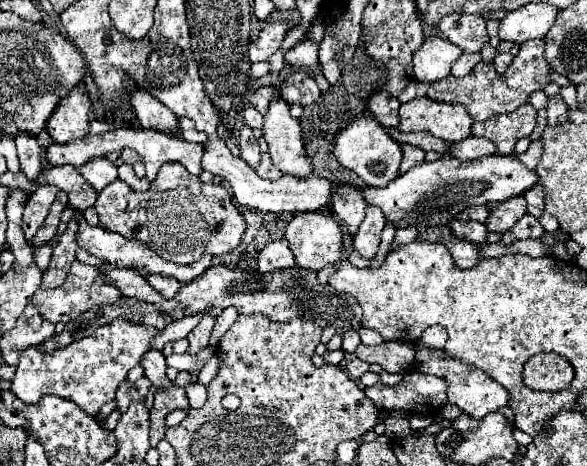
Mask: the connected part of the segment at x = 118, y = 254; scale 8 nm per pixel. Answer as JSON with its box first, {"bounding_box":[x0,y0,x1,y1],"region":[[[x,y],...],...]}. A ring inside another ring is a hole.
{"bounding_box":[78,213,214,283],"region":[[[78,213],[78,221],[80,221],[80,231],[78,231],[78,245],[82,249],[86,249],[90,255],[102,259],[102,261],[108,261],[112,267],[116,269],[134,269],[134,271],[146,271],[148,275],[166,275],[166,277],[174,277],[178,283],[190,283],[194,281],[202,271],[206,271],[206,267],[210,267],[214,263],[214,257],[212,255],[202,255],[196,263],[192,265],[178,265],[178,263],[170,263],[166,261],[164,257],[160,257],[158,253],[154,253],[146,243],[140,243],[136,239],[124,239],[122,235],[118,233],[108,233],[108,231],[102,231],[100,227],[90,227],[82,213]]]}

